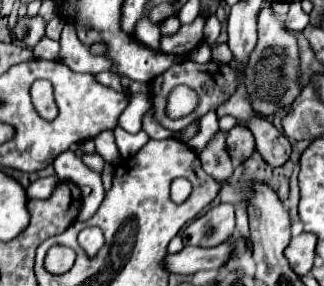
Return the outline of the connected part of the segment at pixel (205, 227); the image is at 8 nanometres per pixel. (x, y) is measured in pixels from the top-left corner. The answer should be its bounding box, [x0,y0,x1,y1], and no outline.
[183,203,235,247]

